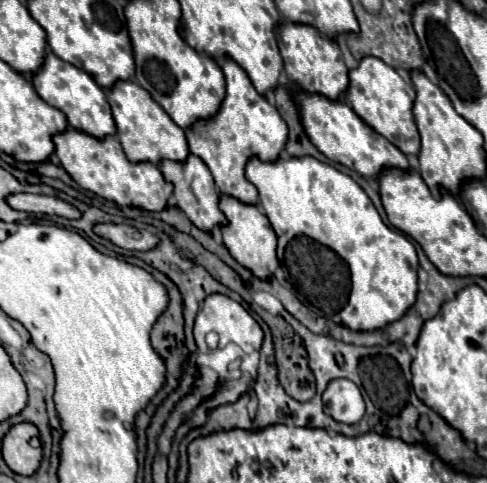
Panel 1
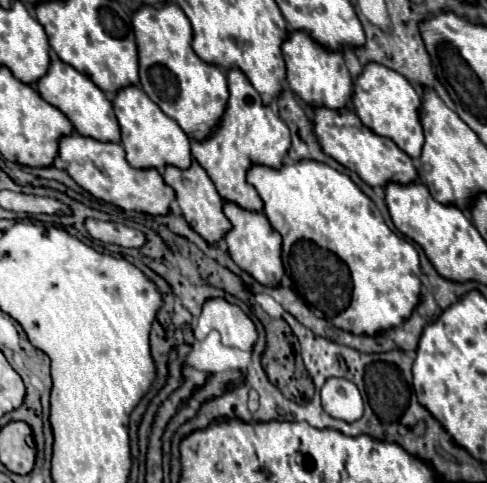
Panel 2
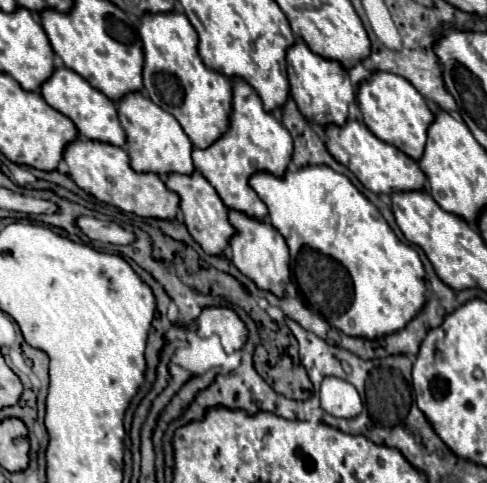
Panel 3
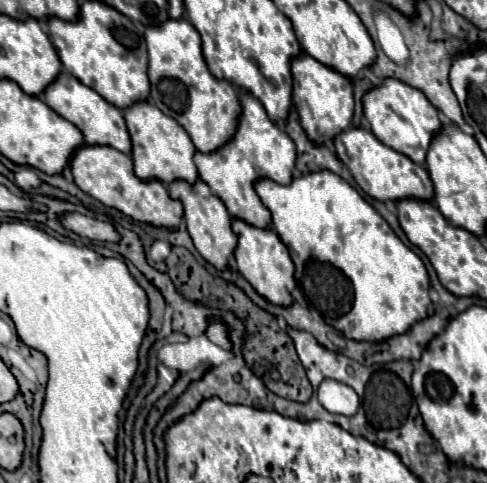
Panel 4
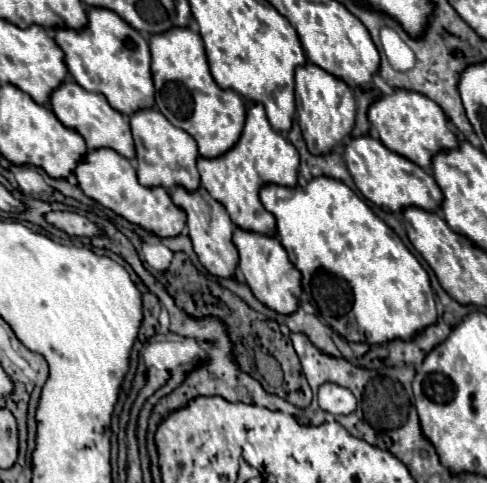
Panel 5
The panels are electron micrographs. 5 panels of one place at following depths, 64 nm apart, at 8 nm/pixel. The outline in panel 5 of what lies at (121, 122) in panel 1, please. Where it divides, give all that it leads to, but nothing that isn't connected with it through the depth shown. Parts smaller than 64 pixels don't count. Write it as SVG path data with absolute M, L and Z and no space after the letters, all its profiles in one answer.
M146 108L132 114L130 126L132 126L134 144L136 144L136 162L138 162L136 172L138 172L140 184L148 188L162 186L168 192L176 188L176 184L180 184L180 188L188 188L188 192L194 192L196 188L200 188L200 174L196 170L196 160L200 154L190 134L172 126L156 108Z

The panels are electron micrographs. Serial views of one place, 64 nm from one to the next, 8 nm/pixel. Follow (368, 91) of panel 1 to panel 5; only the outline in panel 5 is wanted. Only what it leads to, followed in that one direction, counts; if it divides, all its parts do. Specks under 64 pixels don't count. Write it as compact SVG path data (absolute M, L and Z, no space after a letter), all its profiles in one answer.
M398 88L392 96L382 96L382 100L370 106L368 118L388 150L404 156L420 168L430 168L432 156L436 156L442 150L452 150L458 146L458 138L450 130L448 116L444 116L444 110L436 102L418 92Z

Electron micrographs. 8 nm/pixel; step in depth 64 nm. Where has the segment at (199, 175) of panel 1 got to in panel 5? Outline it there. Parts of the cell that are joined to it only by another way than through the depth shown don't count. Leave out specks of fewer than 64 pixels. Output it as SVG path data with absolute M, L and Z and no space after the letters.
M174 188L172 190L172 202L186 212L186 224L190 232L190 240L194 244L194 252L200 260L200 264L218 278L232 278L236 274L238 266L238 252L236 246L232 244L232 232L234 224L224 210L220 202L216 202L204 188L198 188L196 192L188 192L184 188Z

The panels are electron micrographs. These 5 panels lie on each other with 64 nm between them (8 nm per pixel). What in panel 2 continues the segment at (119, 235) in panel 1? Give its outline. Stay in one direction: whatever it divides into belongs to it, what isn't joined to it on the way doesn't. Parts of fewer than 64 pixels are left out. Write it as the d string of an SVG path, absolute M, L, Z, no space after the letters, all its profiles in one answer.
M86 218L84 226L92 238L110 242L116 246L124 246L124 248L140 248L146 240L140 230L134 230L116 222L100 222L94 218Z

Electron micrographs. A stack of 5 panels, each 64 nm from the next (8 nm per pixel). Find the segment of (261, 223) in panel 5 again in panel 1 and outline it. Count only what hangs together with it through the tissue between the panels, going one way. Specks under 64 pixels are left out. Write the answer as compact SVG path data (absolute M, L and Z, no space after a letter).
M224 58L220 64L226 76L226 98L212 120L196 122L186 130L188 146L190 152L210 168L220 194L232 196L244 204L258 204L258 192L244 178L244 168L252 156L260 156L260 160L278 160L288 142L288 126L278 110L256 92L250 78L236 62Z

